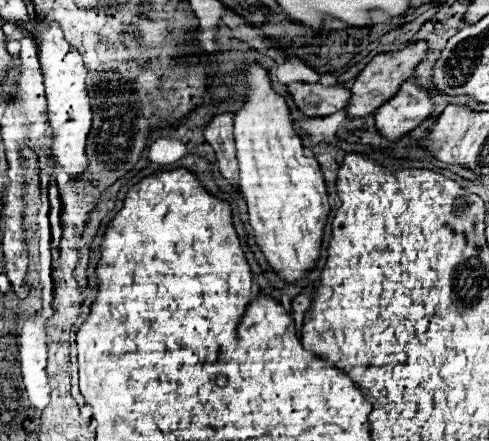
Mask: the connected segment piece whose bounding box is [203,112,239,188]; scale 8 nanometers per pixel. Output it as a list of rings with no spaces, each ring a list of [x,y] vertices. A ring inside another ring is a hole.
[[[221,112],[215,114],[211,126],[203,128],[203,134],[217,154],[221,174],[233,184],[233,188],[237,188],[239,180],[237,180],[237,158],[235,158],[235,144],[233,144],[233,118]]]

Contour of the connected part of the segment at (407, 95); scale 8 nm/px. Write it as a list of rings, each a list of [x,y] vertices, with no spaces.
[[[415,78],[407,80],[399,92],[375,112],[377,130],[389,140],[397,140],[417,128],[431,114],[433,106],[429,90],[417,84]]]

